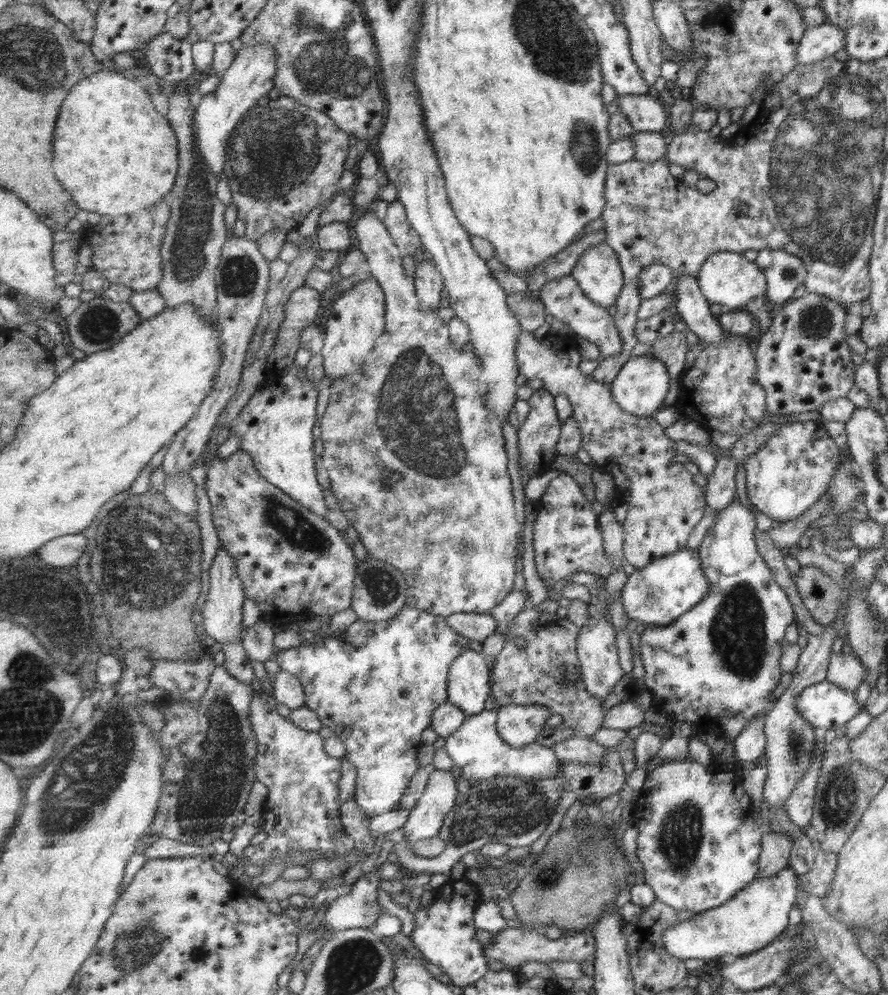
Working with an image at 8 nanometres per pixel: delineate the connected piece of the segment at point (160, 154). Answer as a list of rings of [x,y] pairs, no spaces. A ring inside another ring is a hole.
[[[101,70],[77,83],[63,102],[55,132],[57,156],[53,160],[53,170],[83,210],[125,216],[149,208],[173,190],[180,170],[179,142],[169,121],[155,110],[151,95],[135,80],[117,74],[117,70]]]

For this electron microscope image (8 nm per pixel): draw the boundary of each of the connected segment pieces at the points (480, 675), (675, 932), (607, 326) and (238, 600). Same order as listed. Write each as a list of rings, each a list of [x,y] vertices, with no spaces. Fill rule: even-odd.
[[[466,650],[450,668],[448,700],[473,716],[487,708],[485,700],[492,692],[492,664],[483,653]]]
[[[784,864],[772,877],[756,877],[751,883],[746,884],[740,891],[736,892],[728,902],[720,904],[719,907],[696,913],[694,917],[677,923],[674,927],[664,932],[664,940],[667,950],[677,958],[689,960],[689,958],[702,959],[704,962],[712,962],[720,956],[741,957],[742,954],[749,955],[763,948],[766,944],[777,937],[784,928],[787,928],[787,913],[796,901],[798,883],[794,872]]]
[[[567,275],[547,284],[544,284],[539,292],[540,300],[546,306],[547,314],[551,314],[557,321],[565,324],[567,333],[577,337],[583,337],[597,347],[603,353],[603,358],[620,355],[625,343],[621,339],[619,329],[616,327],[614,316],[600,304],[593,302],[579,286],[579,283],[572,275]]]
[[[219,548],[215,562],[210,569],[210,589],[208,596],[204,602],[201,611],[200,624],[203,633],[221,642],[222,652],[227,654],[227,668],[229,672],[233,672],[233,678],[241,680],[241,682],[251,683],[256,676],[255,669],[252,665],[252,659],[248,655],[243,642],[243,602],[245,602],[244,586],[239,580],[237,566],[235,560],[229,556],[229,552],[225,548]]]

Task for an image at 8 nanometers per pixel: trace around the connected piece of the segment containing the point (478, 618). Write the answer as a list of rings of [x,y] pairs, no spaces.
[[[465,612],[452,613],[446,618],[451,629],[455,629],[461,636],[483,642],[487,636],[495,634],[499,629],[497,619],[490,613],[469,614]]]

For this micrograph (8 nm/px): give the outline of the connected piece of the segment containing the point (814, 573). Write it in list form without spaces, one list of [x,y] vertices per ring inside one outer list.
[[[801,566],[799,571],[792,575],[792,580],[795,583],[797,593],[800,594],[803,606],[807,608],[809,616],[811,616],[815,623],[823,626],[835,622],[837,612],[841,608],[840,598],[843,597],[843,590],[841,590],[837,582],[832,578],[822,576],[821,571],[813,568],[813,566],[807,566],[807,568]]]

